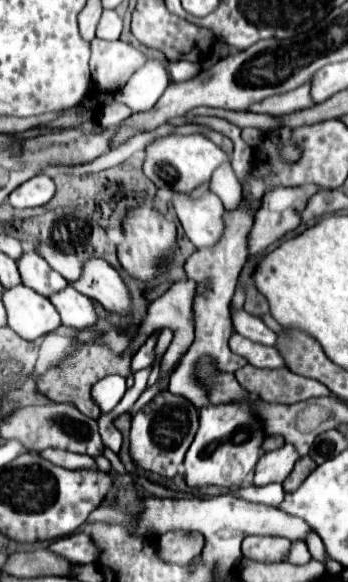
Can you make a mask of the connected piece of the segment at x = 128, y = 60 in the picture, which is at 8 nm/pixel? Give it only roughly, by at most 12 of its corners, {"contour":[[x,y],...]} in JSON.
{"contour":[[91,42],[91,76],[123,86],[145,64],[127,42]]}

